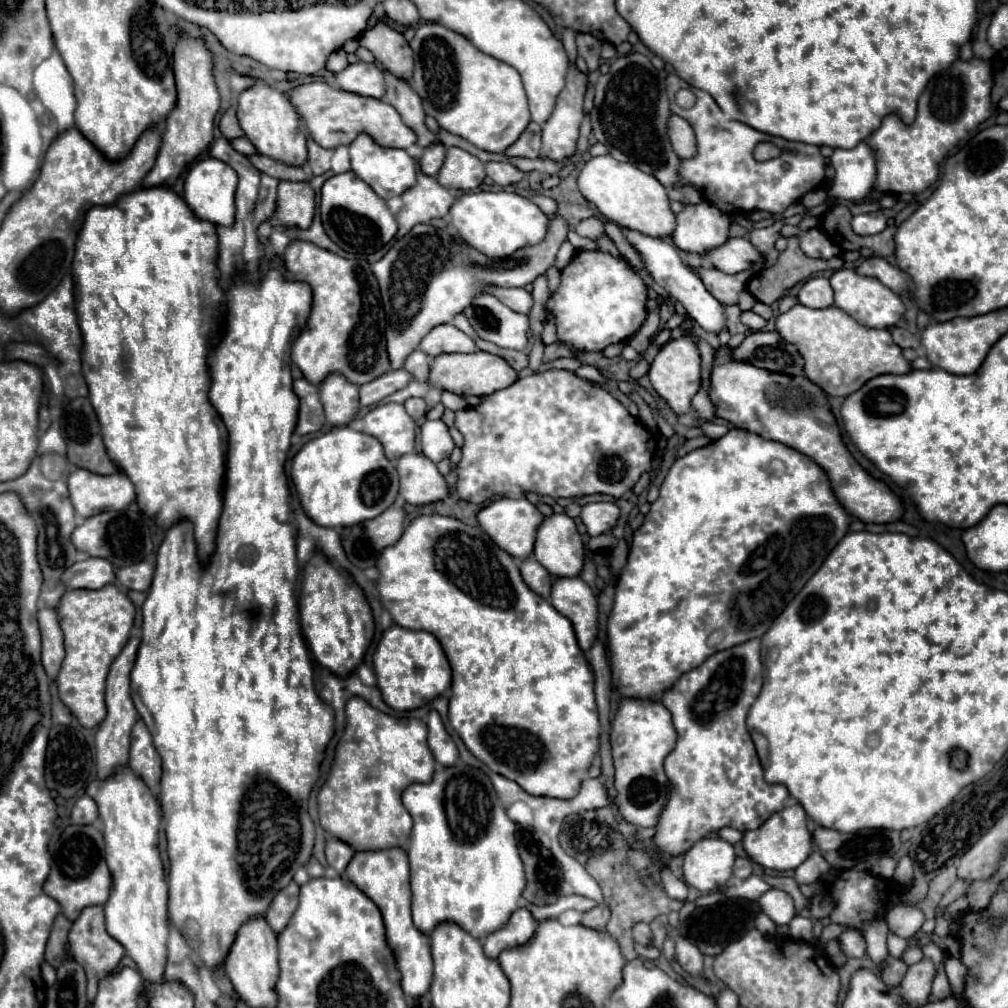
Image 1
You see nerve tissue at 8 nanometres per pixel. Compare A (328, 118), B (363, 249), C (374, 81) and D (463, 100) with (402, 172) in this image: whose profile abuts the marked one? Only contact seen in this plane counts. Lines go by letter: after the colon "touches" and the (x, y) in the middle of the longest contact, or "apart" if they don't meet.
A: touches (376, 142)
B: touches (368, 185)
C: apart
D: apart

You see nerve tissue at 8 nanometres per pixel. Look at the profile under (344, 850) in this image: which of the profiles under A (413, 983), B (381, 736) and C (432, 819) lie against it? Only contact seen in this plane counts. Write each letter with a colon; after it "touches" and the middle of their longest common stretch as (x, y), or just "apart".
A: touches (350, 860)
B: touches (343, 841)
C: apart

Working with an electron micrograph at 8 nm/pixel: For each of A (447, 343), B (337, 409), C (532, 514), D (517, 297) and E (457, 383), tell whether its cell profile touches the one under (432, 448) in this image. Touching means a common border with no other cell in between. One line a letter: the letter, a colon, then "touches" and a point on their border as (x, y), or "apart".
A: apart
B: apart
C: apart
D: apart
E: apart

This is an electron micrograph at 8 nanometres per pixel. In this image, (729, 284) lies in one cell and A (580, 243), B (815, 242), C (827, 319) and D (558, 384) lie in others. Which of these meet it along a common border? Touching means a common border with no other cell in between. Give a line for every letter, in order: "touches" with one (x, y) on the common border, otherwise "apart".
A: apart
B: apart
C: apart
D: apart

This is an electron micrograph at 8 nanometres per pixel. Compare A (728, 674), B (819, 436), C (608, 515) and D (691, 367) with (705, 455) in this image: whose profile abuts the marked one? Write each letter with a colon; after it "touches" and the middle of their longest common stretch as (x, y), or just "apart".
A: touches (703, 661)
B: touches (804, 455)
C: apart
D: apart

